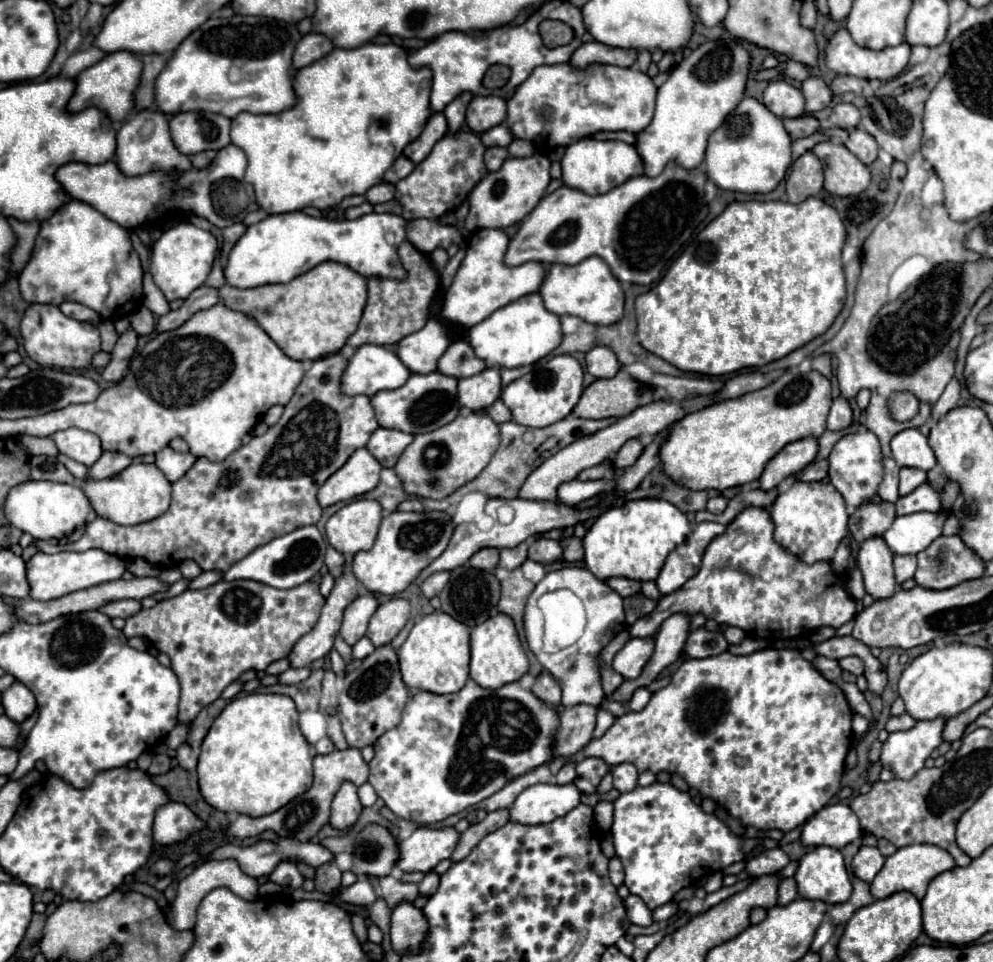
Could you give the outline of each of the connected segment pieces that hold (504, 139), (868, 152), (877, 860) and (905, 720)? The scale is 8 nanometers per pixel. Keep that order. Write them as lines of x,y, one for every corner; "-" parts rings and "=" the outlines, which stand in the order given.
502,123
502,125
496,125
496,127
488,129
488,131
484,131
484,133
480,135
480,139
482,139
482,143
484,143
486,147
492,147
492,145
508,147
514,137
512,137
512,133
508,133
508,129
504,129
504,123
=
852,129
850,131
850,137
848,141
844,143
864,165
870,165
874,159
876,159
876,153
878,153
878,145
876,145
876,139
866,133
864,129
=
860,847
860,851
854,855
852,861
852,871
858,879
862,881
872,881
876,877
876,873
882,869
884,865
884,857
878,851
878,847
=
902,713
902,715
898,715
898,717
890,717
890,721
886,723
886,731
888,731
888,733
906,731
906,729
912,729
914,723
916,723
914,717
910,717
908,713

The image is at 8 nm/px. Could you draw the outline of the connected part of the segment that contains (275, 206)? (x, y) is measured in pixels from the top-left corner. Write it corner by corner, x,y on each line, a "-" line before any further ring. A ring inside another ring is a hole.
368,43
360,49
332,49
326,57
320,61
298,69
294,75
294,93
296,93
296,105
276,113
276,115
252,115
252,113
238,113
232,119
232,129
230,129
230,139
236,147
240,147
246,157
248,157
248,169
246,169
246,181
254,187
256,193
256,203
262,211
268,215
274,213
290,213
290,211
300,211
304,207
316,207
316,209
328,209
340,205
344,197
352,195
364,195
370,187
382,183
384,171
396,161
396,157
402,155
404,145
408,141
414,141
420,135
420,129
424,129
424,121
430,117
430,87
432,87
432,71
430,69
412,69
406,61
406,53
402,47
388,43
388,45
374,45

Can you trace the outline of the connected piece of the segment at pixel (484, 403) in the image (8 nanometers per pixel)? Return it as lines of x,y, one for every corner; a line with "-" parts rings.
484,369
482,373
466,379
458,379
458,401
460,405
480,411
492,405
502,393
500,369

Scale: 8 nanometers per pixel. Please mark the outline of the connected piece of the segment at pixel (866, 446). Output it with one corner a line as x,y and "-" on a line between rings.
860,429
858,433
844,435
832,449
830,457
830,483
844,495
846,505
850,509
856,509
856,505
862,505
864,501
870,501
876,495
876,489
882,481
882,453
880,443
874,433
868,429

